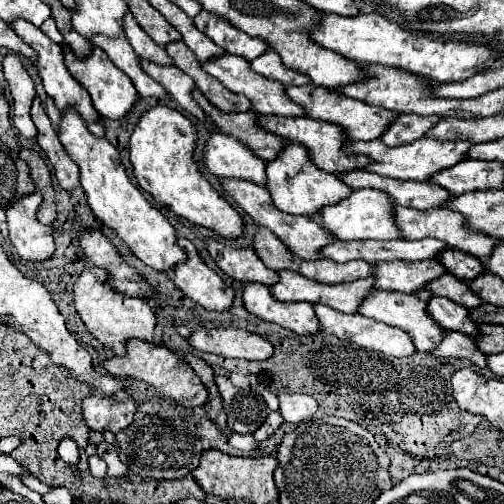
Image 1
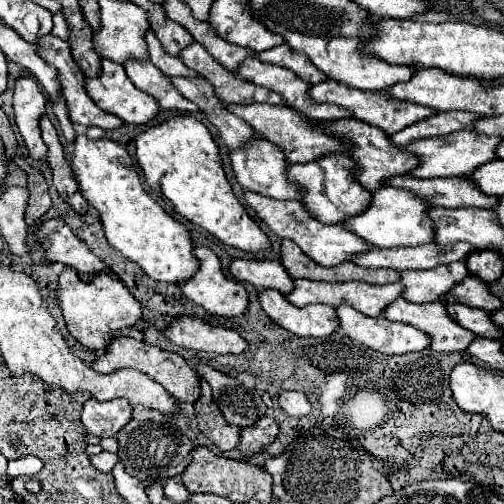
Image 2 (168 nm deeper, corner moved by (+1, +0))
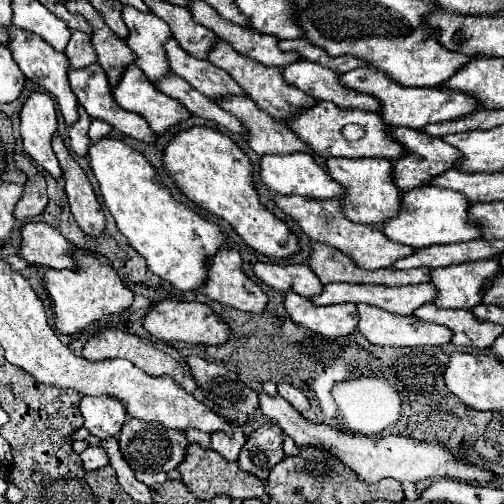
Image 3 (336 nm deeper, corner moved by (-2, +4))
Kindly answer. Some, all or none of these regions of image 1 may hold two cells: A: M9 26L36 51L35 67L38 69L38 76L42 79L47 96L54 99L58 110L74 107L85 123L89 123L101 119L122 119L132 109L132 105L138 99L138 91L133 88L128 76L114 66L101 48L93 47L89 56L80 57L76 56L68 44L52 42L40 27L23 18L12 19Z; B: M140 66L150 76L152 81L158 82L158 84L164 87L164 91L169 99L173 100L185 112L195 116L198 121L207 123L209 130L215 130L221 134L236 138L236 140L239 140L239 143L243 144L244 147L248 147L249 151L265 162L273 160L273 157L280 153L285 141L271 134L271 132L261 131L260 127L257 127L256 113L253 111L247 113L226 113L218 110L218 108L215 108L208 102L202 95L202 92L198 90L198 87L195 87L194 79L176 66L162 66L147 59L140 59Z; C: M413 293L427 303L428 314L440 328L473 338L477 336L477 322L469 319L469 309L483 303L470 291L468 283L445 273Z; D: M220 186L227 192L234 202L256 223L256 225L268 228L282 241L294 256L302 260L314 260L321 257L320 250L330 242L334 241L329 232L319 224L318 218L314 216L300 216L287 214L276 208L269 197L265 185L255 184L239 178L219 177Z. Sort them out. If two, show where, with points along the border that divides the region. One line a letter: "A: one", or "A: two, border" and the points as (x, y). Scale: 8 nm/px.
A: two, border (61, 44), (65, 66), (87, 91), (95, 111), (101, 118)
B: two, border (195, 87), (190, 93), (191, 97), (208, 118), (208, 124)
C: two, border (426, 302), (432, 296), (442, 296), (468, 309)
D: one

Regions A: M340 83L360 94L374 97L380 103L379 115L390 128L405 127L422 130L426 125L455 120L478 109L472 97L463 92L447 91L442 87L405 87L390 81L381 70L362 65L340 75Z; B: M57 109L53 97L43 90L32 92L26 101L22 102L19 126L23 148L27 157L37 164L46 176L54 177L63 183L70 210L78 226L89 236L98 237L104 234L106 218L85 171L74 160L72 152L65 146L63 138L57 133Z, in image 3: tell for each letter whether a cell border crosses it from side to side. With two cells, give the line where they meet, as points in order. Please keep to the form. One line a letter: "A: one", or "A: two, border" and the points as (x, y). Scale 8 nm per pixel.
A: one
B: two, border (56, 133), (52, 136), (50, 145), (61, 169), (62, 181)

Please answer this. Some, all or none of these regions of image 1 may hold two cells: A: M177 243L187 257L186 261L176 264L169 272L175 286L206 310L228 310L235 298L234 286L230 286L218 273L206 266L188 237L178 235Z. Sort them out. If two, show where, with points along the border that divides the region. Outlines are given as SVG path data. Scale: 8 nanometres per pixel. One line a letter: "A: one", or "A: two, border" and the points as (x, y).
A: one

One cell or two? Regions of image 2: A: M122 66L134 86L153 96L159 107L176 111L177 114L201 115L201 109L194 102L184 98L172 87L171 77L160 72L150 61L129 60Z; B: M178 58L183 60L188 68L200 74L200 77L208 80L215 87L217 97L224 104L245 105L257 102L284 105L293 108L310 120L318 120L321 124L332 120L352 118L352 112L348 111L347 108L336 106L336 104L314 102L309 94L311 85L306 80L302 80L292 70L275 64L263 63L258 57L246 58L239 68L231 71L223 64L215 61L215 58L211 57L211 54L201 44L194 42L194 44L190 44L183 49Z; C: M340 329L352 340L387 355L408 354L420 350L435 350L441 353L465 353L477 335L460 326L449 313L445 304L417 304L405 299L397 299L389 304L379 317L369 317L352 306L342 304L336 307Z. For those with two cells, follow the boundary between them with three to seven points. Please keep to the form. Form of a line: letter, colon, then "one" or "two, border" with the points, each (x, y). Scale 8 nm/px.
A: one
B: two, border (234, 71), (238, 77), (274, 90), (283, 98), (284, 104)
C: two, border (382, 316), (395, 321), (409, 323), (422, 329), (430, 337), (430, 348)

